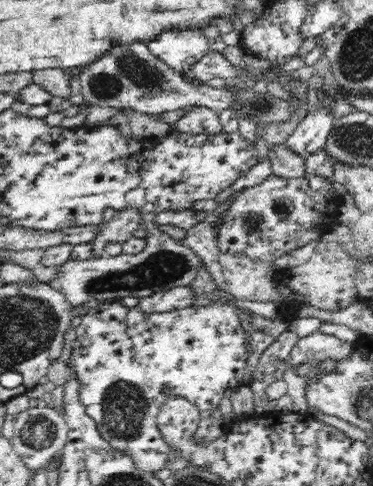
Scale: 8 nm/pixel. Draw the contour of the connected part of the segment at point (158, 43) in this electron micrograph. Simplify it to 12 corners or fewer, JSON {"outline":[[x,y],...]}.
{"outline":[[201,30],[161,34],[147,44],[174,70],[215,47]]}

